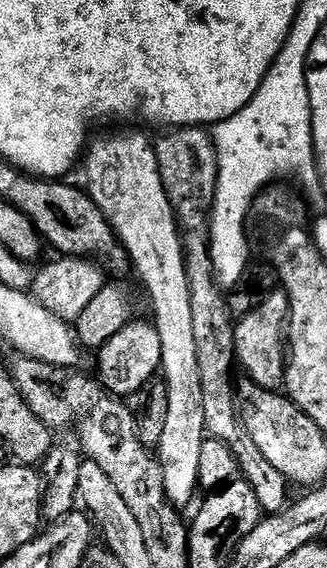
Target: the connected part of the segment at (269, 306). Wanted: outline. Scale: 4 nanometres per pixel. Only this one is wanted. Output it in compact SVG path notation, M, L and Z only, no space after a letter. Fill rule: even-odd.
M276 288L276 291L274 290L265 293L257 301L255 308L235 323L233 348L239 369L244 369L248 373L245 375L251 381L267 390L279 391L284 384L284 368L286 365L288 298L284 295L283 289Z

